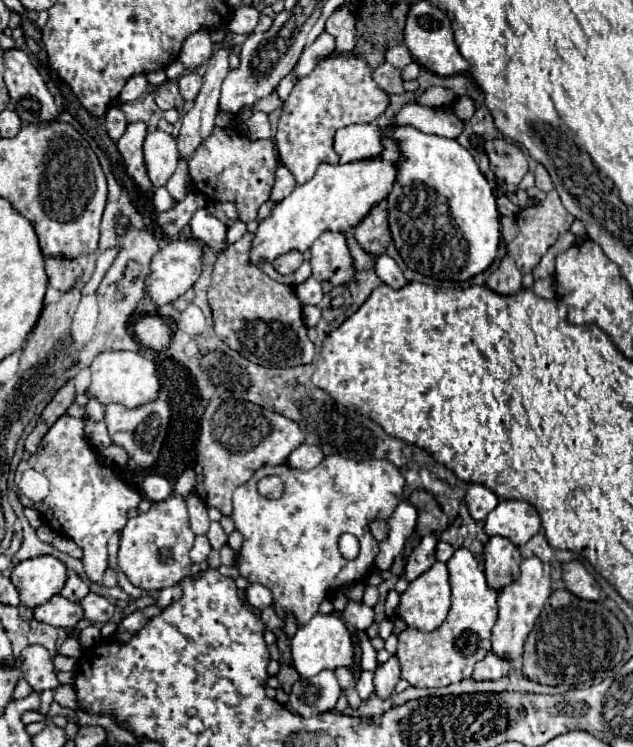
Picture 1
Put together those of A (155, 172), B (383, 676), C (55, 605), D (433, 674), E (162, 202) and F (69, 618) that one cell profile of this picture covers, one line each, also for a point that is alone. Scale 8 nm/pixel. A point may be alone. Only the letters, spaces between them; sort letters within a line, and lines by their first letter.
A
B
C F
D
E

